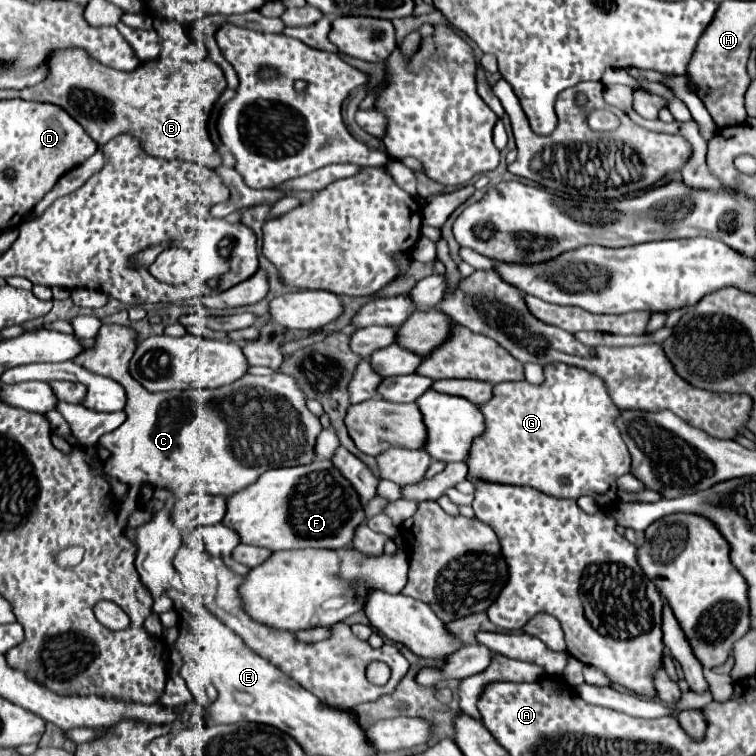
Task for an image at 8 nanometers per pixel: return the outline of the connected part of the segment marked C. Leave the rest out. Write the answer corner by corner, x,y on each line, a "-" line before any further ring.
102,325
96,337
96,345
74,359
74,363
84,365
92,373
110,377
126,389
128,403
124,411
128,419
116,431
102,435
98,441
112,453
110,459
104,463
106,475
126,485
148,483
154,489
170,491
174,497
188,493
210,493
230,497
230,493
236,493
238,489
244,489
246,485
258,481
258,477
266,469
308,465
316,459
314,445
318,433
322,431
322,425
318,417
306,407
306,395
298,389
294,377
276,371
266,377
244,375
242,379
218,389
150,393
128,371
128,363
136,351
136,345
138,337
130,327

